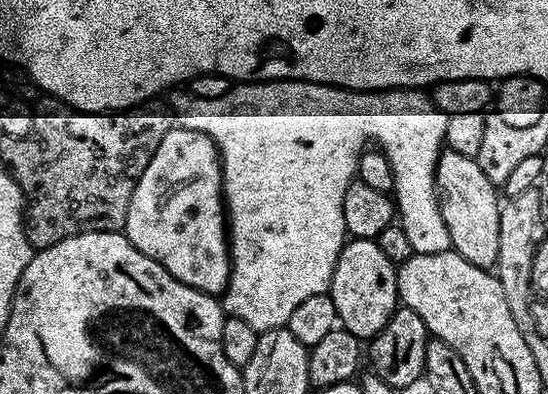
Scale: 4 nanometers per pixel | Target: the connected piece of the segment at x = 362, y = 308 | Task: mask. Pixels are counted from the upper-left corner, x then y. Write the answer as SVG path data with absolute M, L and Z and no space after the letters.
M352 238L340 249L338 262L334 266L330 295L334 302L337 321L347 332L359 336L361 341L368 342L375 338L386 326L386 322L390 322L390 318L396 313L400 298L396 270L397 265L392 264L390 258L386 258L386 254L382 254L382 250L378 250L375 240Z

